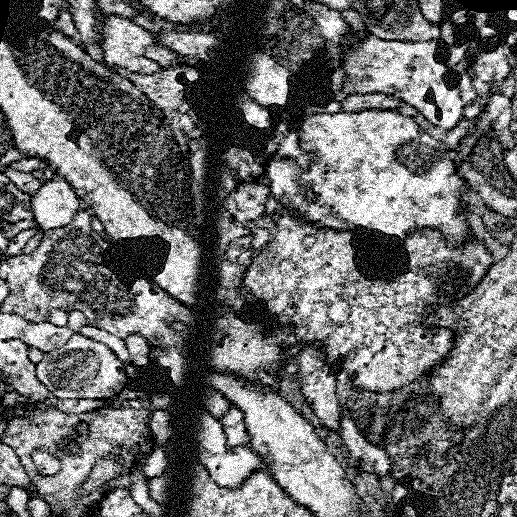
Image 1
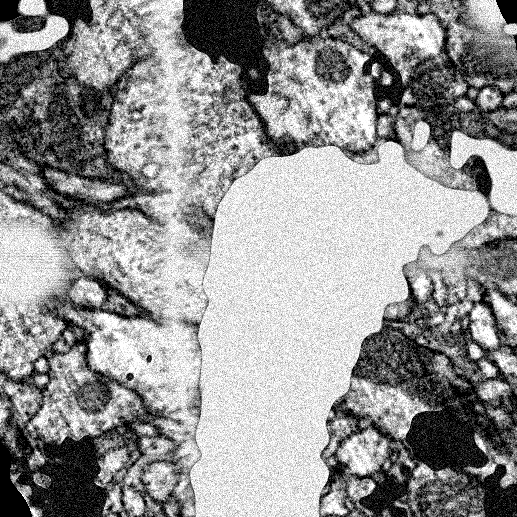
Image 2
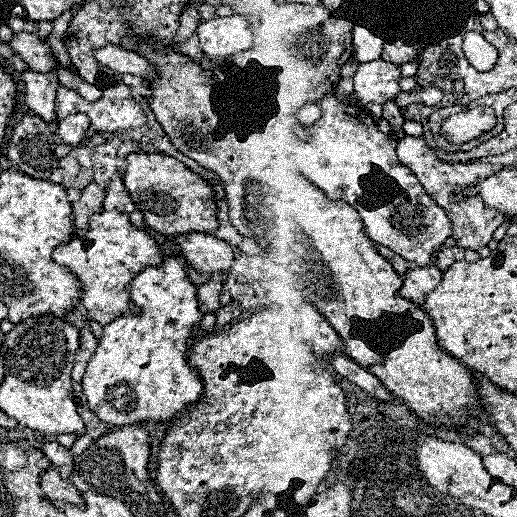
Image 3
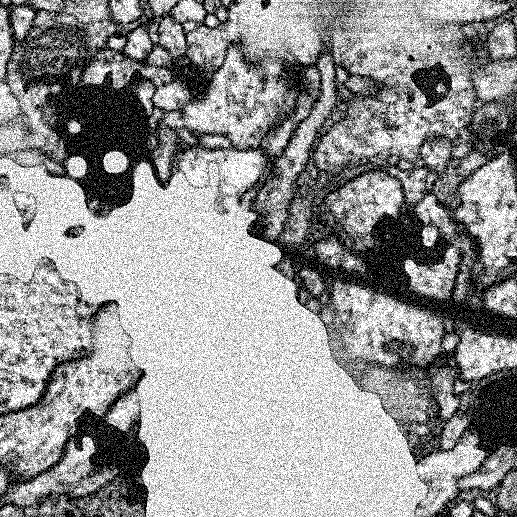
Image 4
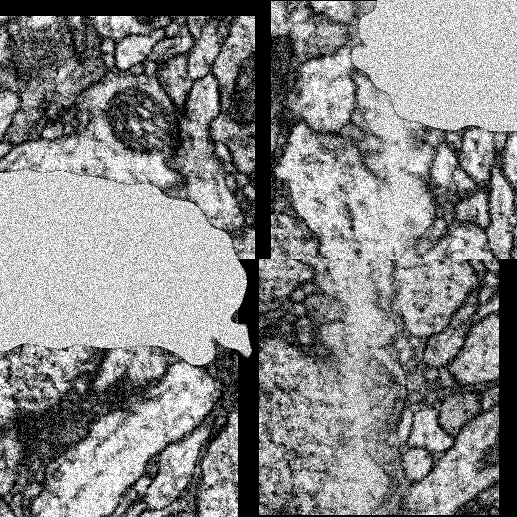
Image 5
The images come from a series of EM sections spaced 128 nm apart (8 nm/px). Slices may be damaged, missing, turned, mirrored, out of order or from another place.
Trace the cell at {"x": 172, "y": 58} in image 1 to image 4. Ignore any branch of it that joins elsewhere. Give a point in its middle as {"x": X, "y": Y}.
{"x": 435, "y": 152}

